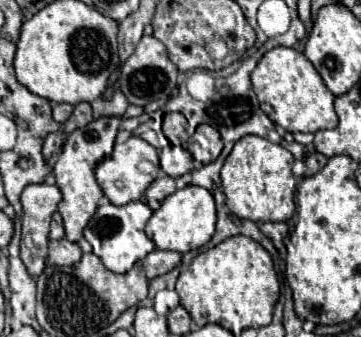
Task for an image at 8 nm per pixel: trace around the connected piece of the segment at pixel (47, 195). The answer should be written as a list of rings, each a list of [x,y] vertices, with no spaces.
[[[33,184],[21,194],[23,204],[23,238],[21,260],[31,276],[39,276],[47,262],[47,230],[53,212],[61,200],[57,186]]]

